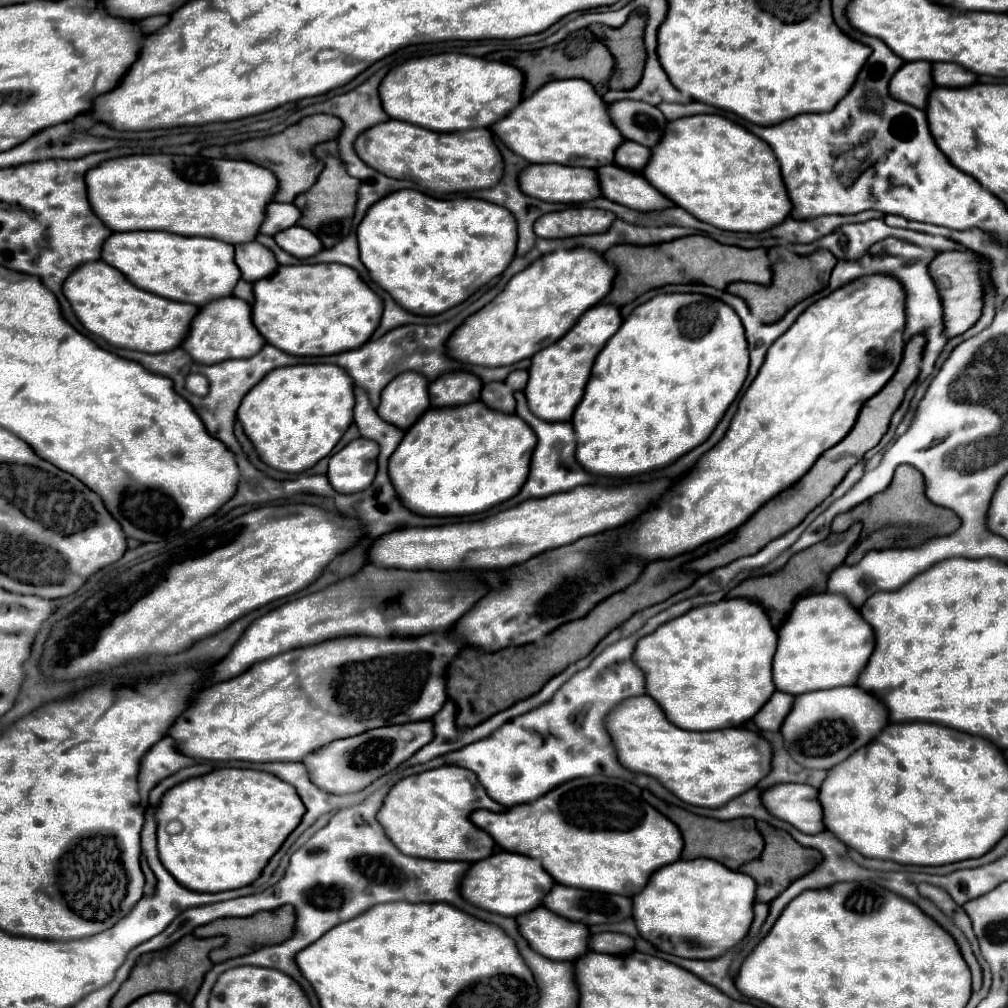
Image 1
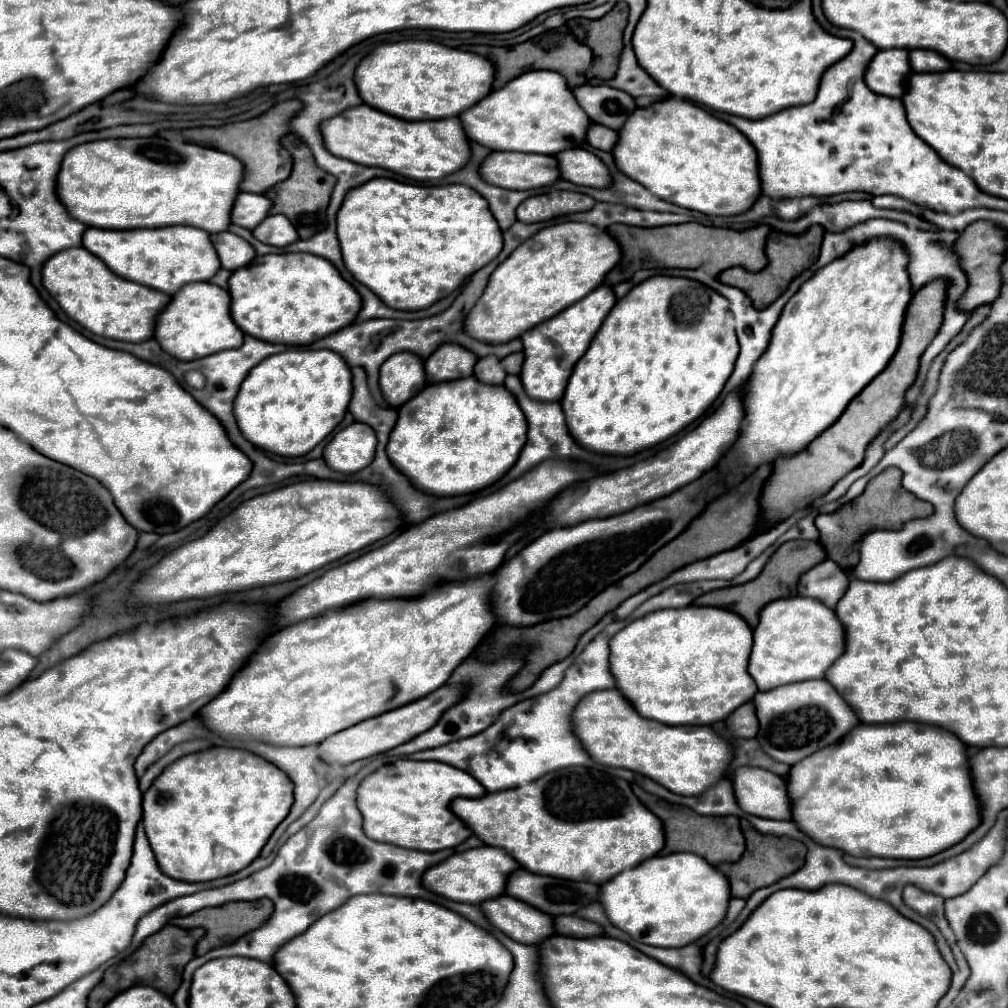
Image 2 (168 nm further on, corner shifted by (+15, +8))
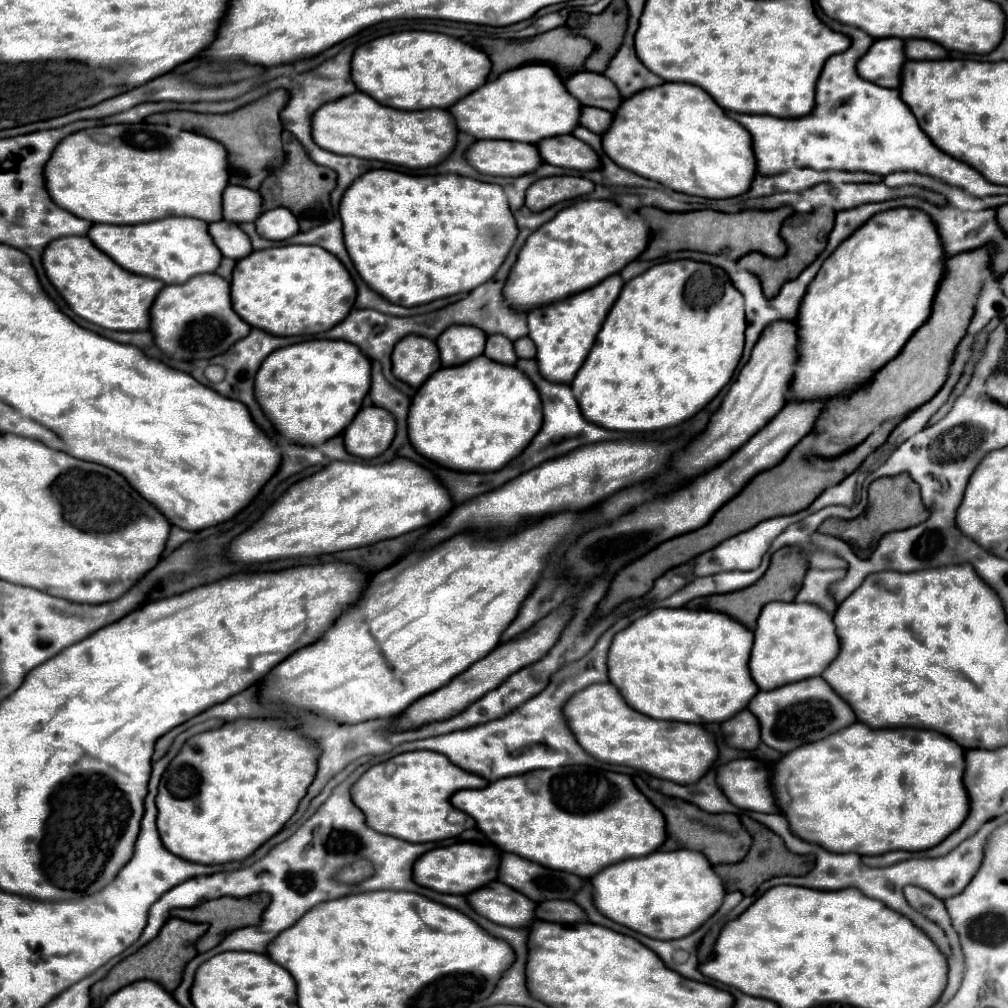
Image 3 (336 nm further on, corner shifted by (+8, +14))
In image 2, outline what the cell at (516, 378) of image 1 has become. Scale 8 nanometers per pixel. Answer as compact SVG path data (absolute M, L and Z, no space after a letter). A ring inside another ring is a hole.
M517 352L517 354L509 354L501 360L501 366L507 374L519 374L521 372L521 366L523 366L523 354Z

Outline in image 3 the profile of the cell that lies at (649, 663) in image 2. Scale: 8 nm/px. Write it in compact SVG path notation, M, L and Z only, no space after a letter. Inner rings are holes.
M658 608L628 628L620 630L610 646L608 676L620 688L620 694L632 708L656 720L676 720L692 724L724 722L748 706L748 700L758 692L748 672L752 648L752 632L726 614L710 610Z

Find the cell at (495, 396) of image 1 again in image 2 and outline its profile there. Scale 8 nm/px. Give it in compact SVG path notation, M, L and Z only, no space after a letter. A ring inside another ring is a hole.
M487 356L487 358L477 360L475 370L473 370L473 376L475 376L479 382L483 382L483 384L501 386L507 374L501 370L499 358L495 358L495 356Z

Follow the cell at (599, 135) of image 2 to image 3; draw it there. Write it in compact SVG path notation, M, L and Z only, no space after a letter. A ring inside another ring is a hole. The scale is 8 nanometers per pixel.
M582 106L582 110L580 110L580 124L596 134L604 134L608 130L610 122L612 122L610 112L604 112L604 110L598 110L592 106Z

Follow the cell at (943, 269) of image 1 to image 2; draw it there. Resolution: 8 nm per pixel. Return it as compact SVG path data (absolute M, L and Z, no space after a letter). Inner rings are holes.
M973 222L965 228L965 232L961 232L961 238L955 242L953 250L957 250L957 256L961 258L961 268L965 274L969 274L969 290L965 292L965 298L961 298L961 310L973 310L981 304L991 304L999 296L1001 288L999 264L1003 262L1003 254L1007 250L1005 232L991 222Z

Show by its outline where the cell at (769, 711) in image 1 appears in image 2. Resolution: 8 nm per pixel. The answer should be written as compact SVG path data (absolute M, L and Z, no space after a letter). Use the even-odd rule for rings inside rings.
M745 702L743 706L739 706L739 710L729 714L729 718L725 722L731 728L733 736L737 736L737 738L757 736L757 714L753 710L753 702Z

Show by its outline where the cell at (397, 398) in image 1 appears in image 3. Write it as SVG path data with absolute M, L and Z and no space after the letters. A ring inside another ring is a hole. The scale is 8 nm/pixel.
M424 336L402 338L392 352L392 372L398 380L420 388L440 368L440 354L434 340Z

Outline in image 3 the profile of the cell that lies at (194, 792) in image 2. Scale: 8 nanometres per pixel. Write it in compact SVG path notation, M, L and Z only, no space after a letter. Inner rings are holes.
M238 718L216 730L188 738L164 770L156 796L158 832L164 846L190 862L224 864L248 858L256 848L280 832L306 796L320 758L316 742L300 734L296 726L296 720Z

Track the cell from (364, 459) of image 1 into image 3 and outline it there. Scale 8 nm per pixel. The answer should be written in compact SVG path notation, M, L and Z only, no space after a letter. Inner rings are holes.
M376 406L362 408L344 432L346 450L360 458L380 456L396 436L394 416Z

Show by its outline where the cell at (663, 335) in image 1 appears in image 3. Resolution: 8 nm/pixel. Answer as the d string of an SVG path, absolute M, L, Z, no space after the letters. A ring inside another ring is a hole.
M696 260L654 264L624 284L586 362L570 384L572 394L584 418L608 430L652 432L676 426L700 412L730 382L742 356L744 330L744 298L722 268Z

